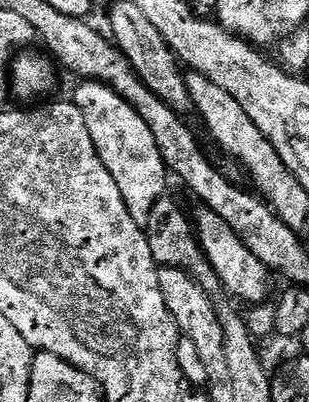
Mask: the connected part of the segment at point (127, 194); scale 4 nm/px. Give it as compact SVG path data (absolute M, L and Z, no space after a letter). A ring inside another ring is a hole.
M82 80L78 85L71 100L83 113L83 123L91 133L91 143L95 145L103 167L111 171L111 179L115 179L115 187L119 187L119 195L123 197L129 214L138 223L144 222L151 207L167 193L167 170L155 139L147 123L111 86L89 80Z

